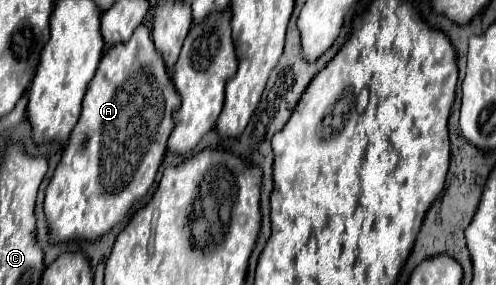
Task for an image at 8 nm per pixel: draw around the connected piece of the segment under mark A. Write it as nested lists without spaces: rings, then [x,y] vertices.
[[[139,25],[131,41],[115,45],[103,55],[97,73],[87,87],[81,117],[71,131],[63,157],[47,185],[45,219],[49,223],[49,237],[53,243],[73,239],[97,241],[127,217],[131,205],[145,197],[155,181],[157,169],[167,151],[167,139],[173,129],[173,111],[177,107],[179,95],[167,75],[163,57],[159,57],[153,45],[151,31],[147,25]]]

